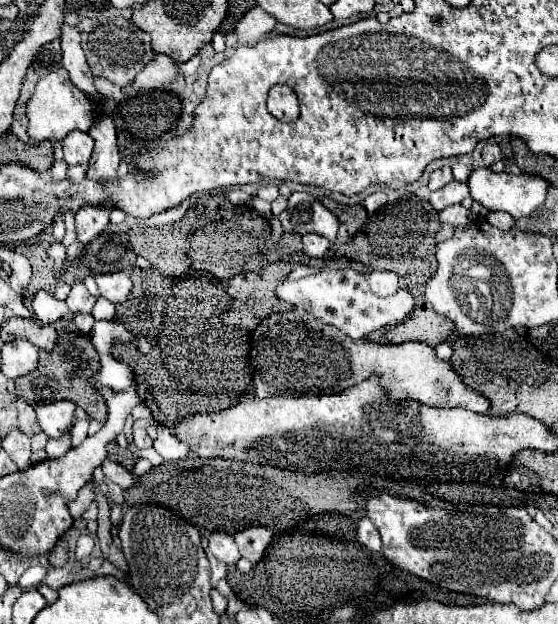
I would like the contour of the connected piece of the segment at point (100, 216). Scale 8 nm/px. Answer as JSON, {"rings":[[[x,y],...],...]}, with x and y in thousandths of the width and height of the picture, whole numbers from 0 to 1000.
{"rings":[[[151,329],[136,341],[136,370],[140,370],[140,386],[147,393],[161,389],[179,370],[186,370],[197,357],[197,341],[201,329]]]}

